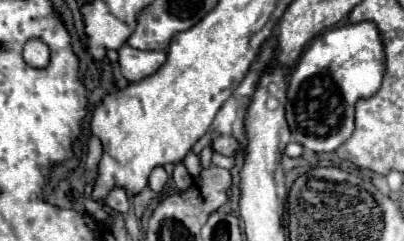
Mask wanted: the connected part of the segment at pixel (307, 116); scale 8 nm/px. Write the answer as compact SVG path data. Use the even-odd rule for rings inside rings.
M359 22L359 24L345 24L337 28L329 28L317 38L311 40L309 48L301 54L295 70L289 78L287 88L287 124L291 128L291 136L301 146L313 150L313 152L333 152L337 150L353 132L353 114L355 104L361 98L373 96L383 82L385 76L385 50L381 32L375 22Z

